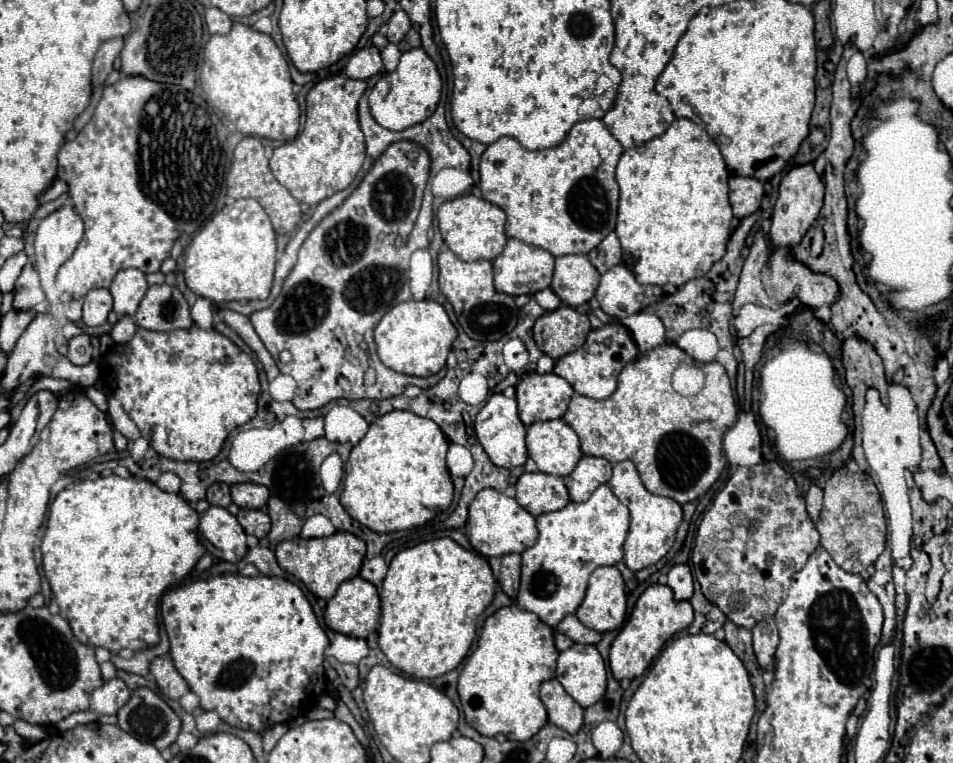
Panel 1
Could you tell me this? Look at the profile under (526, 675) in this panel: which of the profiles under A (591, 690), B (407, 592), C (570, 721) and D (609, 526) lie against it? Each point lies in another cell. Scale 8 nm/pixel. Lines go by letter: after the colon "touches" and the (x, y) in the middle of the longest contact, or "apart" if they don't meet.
A: touches (556, 664)
B: touches (466, 655)
C: touches (541, 699)
D: touches (535, 614)

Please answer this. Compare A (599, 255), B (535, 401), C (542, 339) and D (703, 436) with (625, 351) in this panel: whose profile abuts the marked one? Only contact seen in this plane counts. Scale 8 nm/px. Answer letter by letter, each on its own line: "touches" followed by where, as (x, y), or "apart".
A: apart
B: touches (565, 380)
C: touches (576, 348)
D: touches (616, 386)

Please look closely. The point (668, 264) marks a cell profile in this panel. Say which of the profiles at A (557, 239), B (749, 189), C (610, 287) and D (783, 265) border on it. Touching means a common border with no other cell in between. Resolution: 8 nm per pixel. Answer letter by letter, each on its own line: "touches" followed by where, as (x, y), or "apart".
A: touches (618, 190)
B: touches (728, 196)
C: touches (639, 282)
D: apart

